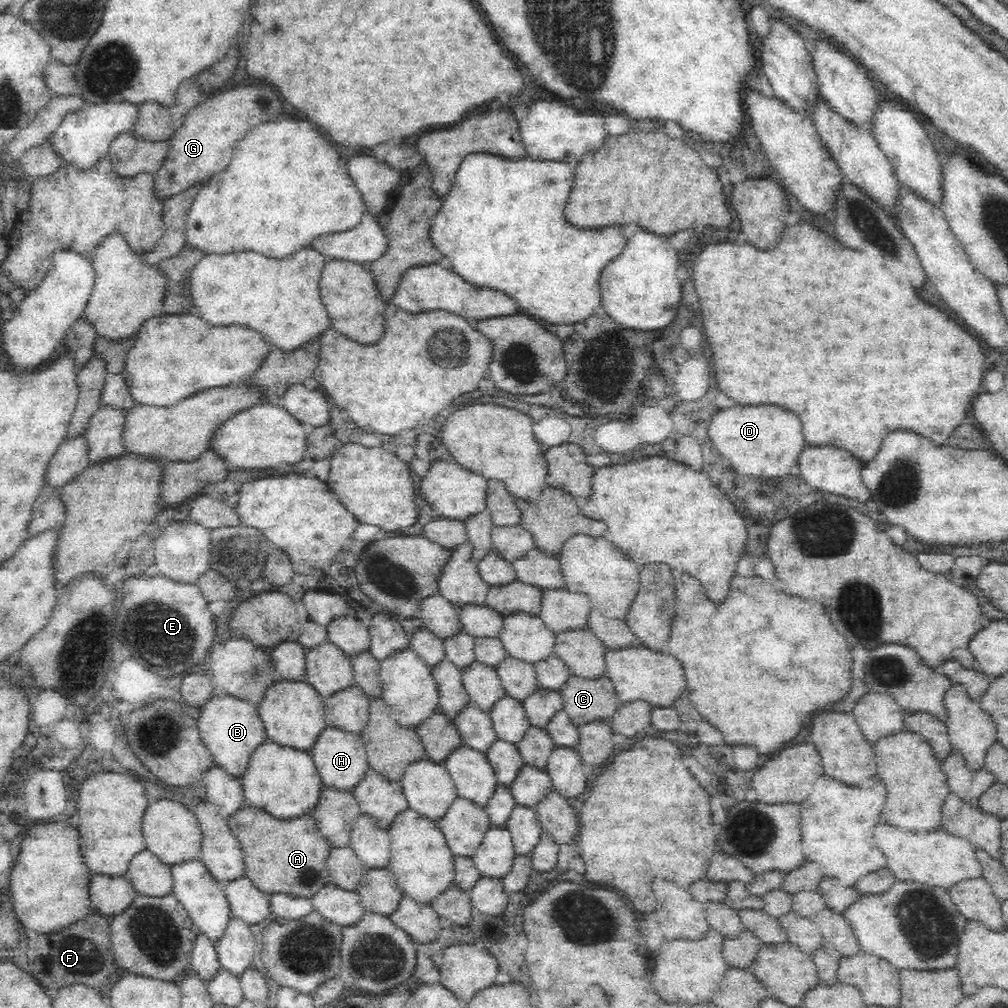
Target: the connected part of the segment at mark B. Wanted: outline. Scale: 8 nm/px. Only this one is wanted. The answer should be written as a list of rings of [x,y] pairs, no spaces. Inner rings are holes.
[[[218,692],[200,706],[197,727],[214,764],[237,778],[244,772],[254,749],[268,740],[255,703]]]

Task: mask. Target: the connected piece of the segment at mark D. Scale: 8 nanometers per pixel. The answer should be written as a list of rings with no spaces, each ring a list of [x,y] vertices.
[[[733,405],[719,408],[708,420],[706,432],[714,455],[723,457],[736,474],[752,479],[789,474],[806,446],[798,418],[792,412],[774,406]]]

